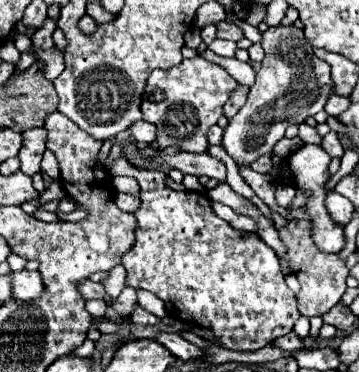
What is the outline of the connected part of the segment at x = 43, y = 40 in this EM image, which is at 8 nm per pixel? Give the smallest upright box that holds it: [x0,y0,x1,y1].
[31,18,57,50]

